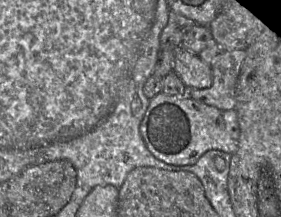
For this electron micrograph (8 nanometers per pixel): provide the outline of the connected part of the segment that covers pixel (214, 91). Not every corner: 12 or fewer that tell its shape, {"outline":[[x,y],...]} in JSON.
{"outline":[[245,50],[224,51],[212,85],[187,95],[223,112],[235,110]]}

